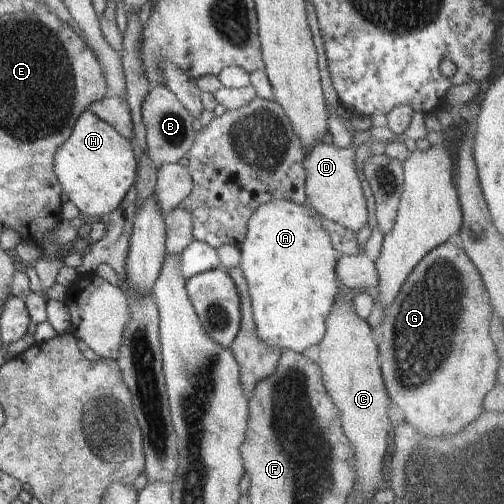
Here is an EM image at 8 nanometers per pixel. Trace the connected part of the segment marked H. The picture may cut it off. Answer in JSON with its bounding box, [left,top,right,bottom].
[54,110,138,219]

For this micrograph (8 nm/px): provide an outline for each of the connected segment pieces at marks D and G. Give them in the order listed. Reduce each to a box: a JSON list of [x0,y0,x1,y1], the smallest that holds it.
[[303,143,368,233],[378,241,499,438]]

